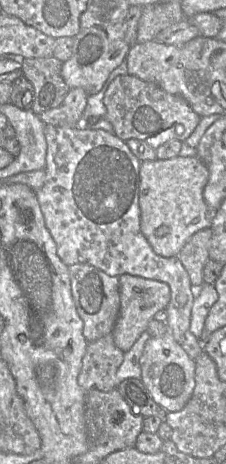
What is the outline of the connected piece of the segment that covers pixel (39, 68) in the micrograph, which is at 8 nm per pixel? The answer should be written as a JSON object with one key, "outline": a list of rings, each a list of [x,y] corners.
{"outline":[[[54,56],[24,59],[22,72],[34,87],[31,110],[35,114],[39,115],[63,103],[70,88],[62,78],[62,65],[63,62]]]}

